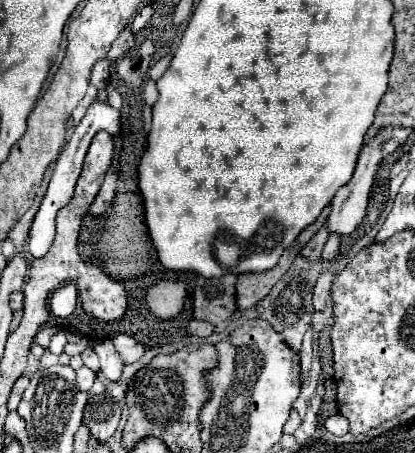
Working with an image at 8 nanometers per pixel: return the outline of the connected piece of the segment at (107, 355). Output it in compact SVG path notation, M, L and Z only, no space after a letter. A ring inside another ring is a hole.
M102 340L102 342L94 344L94 350L96 350L98 358L100 358L100 370L104 372L104 376L108 380L120 380L122 368L124 368L124 360L116 352L114 344L110 340Z

